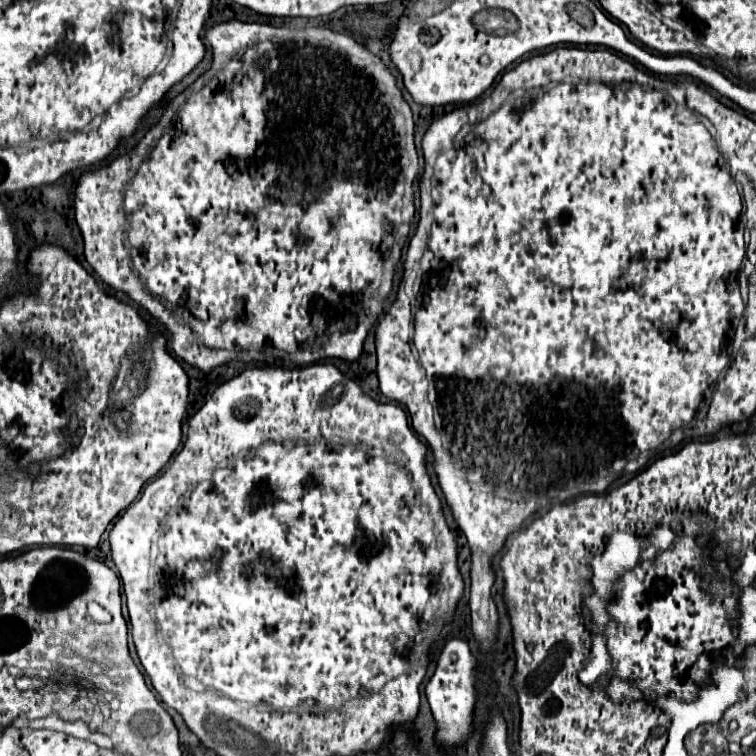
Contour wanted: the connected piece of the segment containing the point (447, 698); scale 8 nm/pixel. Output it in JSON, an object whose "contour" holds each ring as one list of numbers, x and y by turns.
{"contour":[[451,638,443,646,435,672,425,686,425,694,427,694,431,712,435,714,435,722,437,722,437,742,441,746,457,746,471,732,471,714,475,716,475,710,473,713,473,704,475,704,473,682,475,682,475,658,469,654,467,642,459,638]]}

